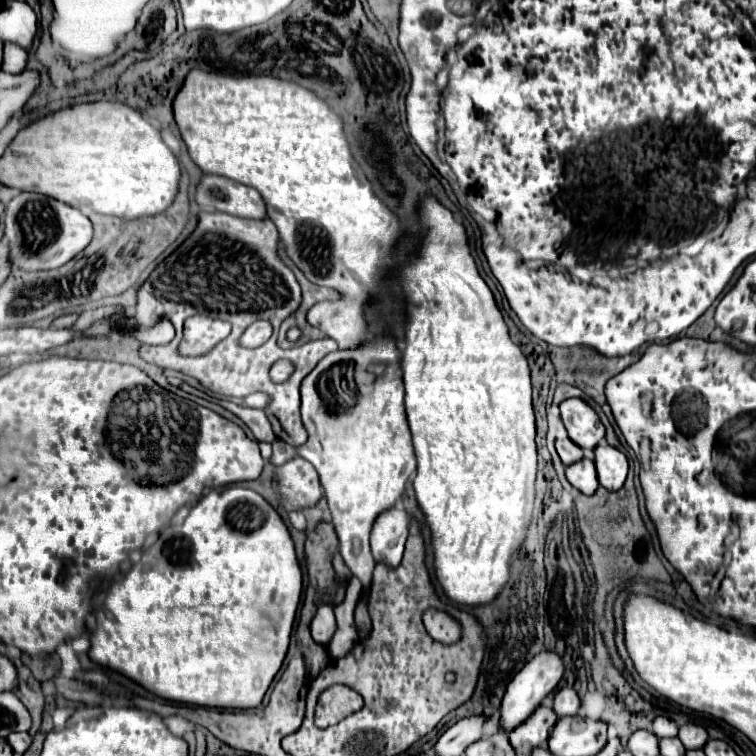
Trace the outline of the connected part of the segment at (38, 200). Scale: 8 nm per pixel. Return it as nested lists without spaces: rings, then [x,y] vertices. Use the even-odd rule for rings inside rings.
[[[20,192],[6,204],[6,240],[10,246],[12,266],[28,272],[54,270],[70,262],[84,250],[94,236],[92,222],[76,208],[54,198]]]

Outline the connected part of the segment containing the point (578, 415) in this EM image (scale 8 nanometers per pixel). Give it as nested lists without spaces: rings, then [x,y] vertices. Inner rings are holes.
[[[568,398],[560,404],[562,420],[572,442],[580,448],[594,450],[596,444],[604,438],[604,426],[598,414],[580,398]]]

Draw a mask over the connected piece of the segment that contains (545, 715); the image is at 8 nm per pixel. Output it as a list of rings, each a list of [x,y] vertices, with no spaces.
[[[540,706],[534,716],[530,716],[524,724],[520,724],[516,730],[510,732],[510,744],[514,750],[522,748],[524,744],[538,748],[542,746],[550,736],[550,726],[556,722],[556,716],[550,708]]]

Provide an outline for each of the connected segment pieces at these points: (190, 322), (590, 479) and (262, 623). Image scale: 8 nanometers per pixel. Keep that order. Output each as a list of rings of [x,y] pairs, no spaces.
[[[190,316],[184,324],[184,340],[180,344],[180,354],[198,356],[214,348],[220,340],[230,334],[230,324],[220,318],[210,316]]]
[[[586,456],[584,460],[578,460],[578,464],[570,464],[566,468],[566,478],[574,488],[578,488],[586,496],[594,494],[598,488],[596,466],[594,466],[594,460],[590,456]]]
[[[232,486],[232,488],[224,488],[222,492],[212,490],[188,512],[182,524],[160,530],[158,540],[148,550],[142,552],[140,564],[134,564],[126,574],[118,578],[100,580],[100,592],[102,592],[102,602],[100,604],[94,602],[96,628],[90,632],[88,656],[92,658],[92,662],[120,672],[122,676],[144,686],[148,692],[152,694],[156,692],[156,696],[166,700],[194,704],[194,706],[212,706],[212,708],[256,708],[260,706],[268,686],[272,684],[286,656],[290,644],[290,632],[293,631],[296,610],[302,594],[302,572],[296,560],[290,532],[284,526],[282,518],[276,514],[276,510],[254,490]]]

